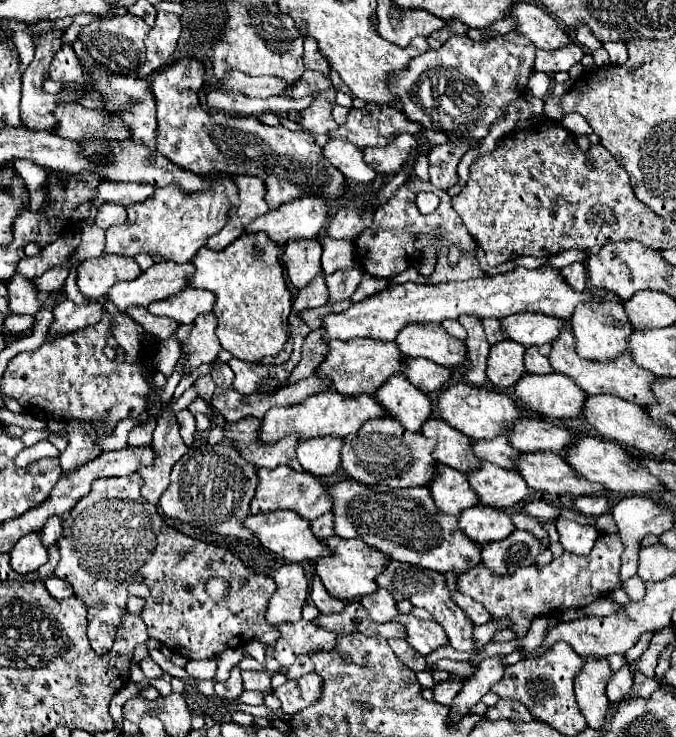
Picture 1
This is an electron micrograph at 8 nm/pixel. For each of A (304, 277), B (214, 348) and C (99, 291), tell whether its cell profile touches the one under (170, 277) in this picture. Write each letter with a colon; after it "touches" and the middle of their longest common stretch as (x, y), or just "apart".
A: apart
B: apart
C: touches (123, 281)

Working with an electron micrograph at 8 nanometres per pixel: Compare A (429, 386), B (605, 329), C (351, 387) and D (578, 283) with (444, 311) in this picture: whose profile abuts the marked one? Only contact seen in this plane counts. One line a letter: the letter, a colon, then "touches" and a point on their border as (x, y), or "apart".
A: apart
B: touches (583, 303)
C: touches (362, 337)
D: touches (569, 284)

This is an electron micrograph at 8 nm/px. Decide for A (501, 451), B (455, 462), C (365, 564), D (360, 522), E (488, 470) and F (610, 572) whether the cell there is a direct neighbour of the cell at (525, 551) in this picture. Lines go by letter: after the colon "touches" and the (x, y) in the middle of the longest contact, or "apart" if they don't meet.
A: apart
B: apart
C: apart
D: touches (480, 554)
E: apart
F: touches (504, 575)

